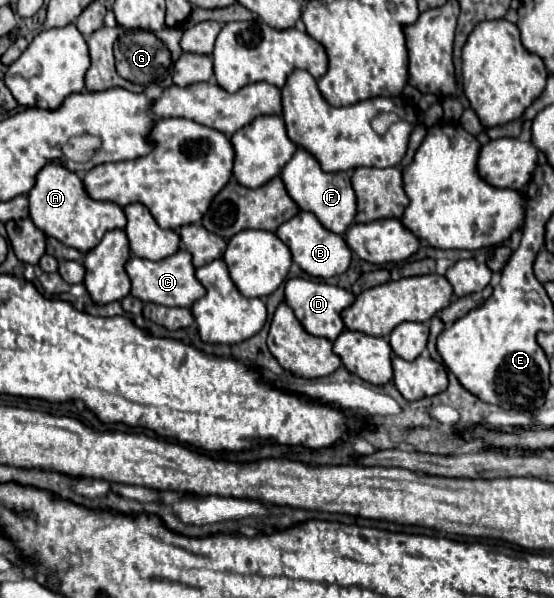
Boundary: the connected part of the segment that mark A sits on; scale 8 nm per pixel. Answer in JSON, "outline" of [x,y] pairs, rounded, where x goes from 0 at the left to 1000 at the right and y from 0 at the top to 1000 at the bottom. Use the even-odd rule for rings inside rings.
{"outline":[[[105,271],[83,274],[69,288],[65,308],[54,318],[51,331],[54,331],[54,365],[58,365],[58,371],[83,395],[97,395],[101,401],[112,401],[112,408],[130,411],[144,421],[159,421],[170,411],[177,411],[184,395],[195,385],[227,378],[227,358],[213,341],[177,338],[177,334],[162,331],[155,314],[152,314],[152,304],[141,298],[141,291],[126,288],[116,274],[105,274]]]}

